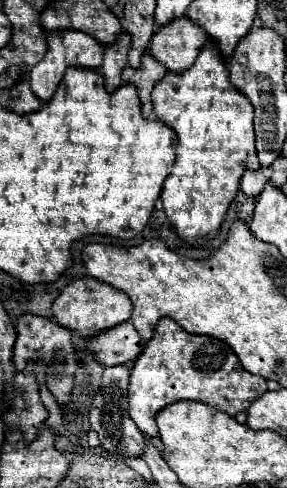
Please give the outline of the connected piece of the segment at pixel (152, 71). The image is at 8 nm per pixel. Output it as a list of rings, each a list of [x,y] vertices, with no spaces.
[[[149,52],[143,54],[139,70],[133,70],[131,66],[123,70],[123,84],[131,84],[137,88],[137,94],[141,100],[141,112],[143,112],[143,118],[147,120],[155,118],[153,104],[151,104],[151,90],[157,84],[157,80],[161,80],[165,74],[167,70],[163,68],[163,64],[159,64]]]

